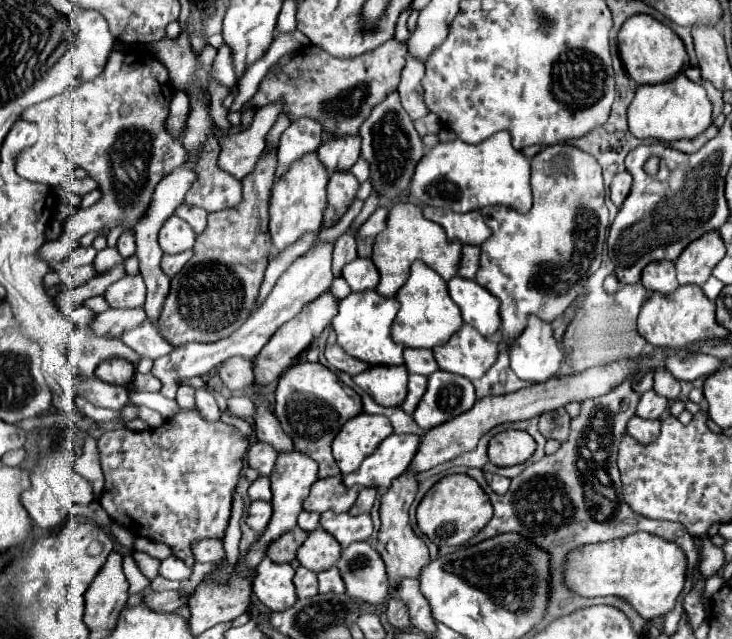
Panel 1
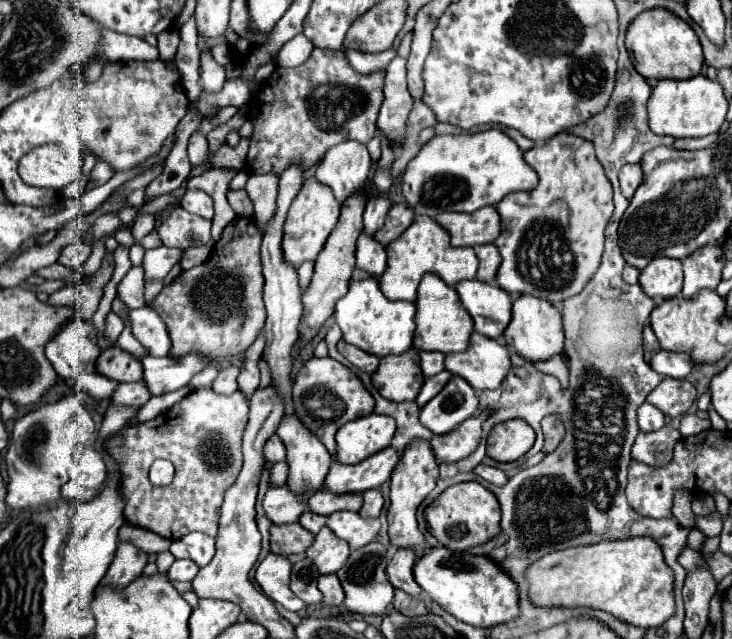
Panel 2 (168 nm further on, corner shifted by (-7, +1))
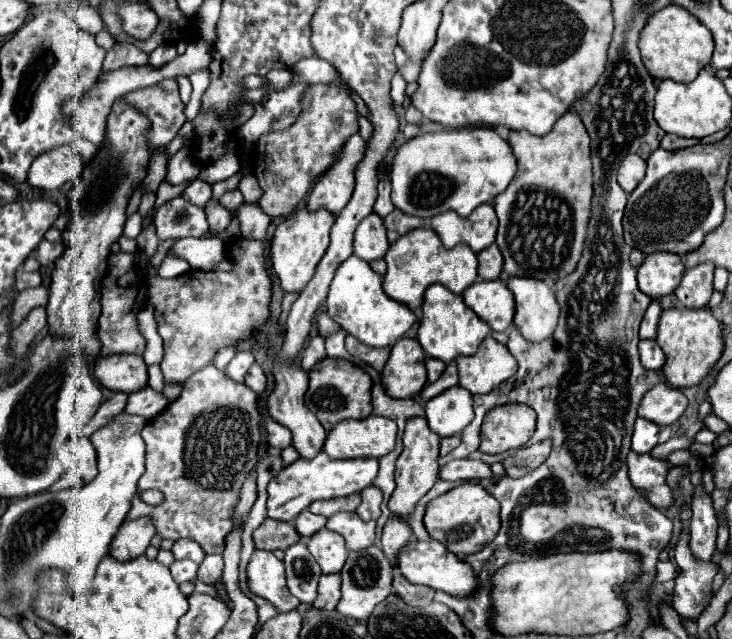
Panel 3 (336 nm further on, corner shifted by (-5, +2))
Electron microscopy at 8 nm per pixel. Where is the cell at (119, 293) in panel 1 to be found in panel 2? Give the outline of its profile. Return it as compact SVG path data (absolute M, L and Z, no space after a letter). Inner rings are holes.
M165 245L159 249L147 251L145 259L143 259L145 277L147 279L165 279L167 273L173 269L173 265L179 263L181 253L185 253L185 249L169 249Z

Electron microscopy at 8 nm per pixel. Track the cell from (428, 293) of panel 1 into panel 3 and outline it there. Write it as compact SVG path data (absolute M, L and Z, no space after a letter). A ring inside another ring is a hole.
M431 284L425 290L425 300L421 306L421 322L419 322L419 332L417 332L417 342L421 344L421 348L425 350L427 356L431 358L439 358L445 364L453 362L457 356L467 356L467 354L475 354L479 344L483 342L483 338L491 332L489 326L479 320L479 316L475 316L475 312L471 308L465 306L463 298L453 294L451 290L447 290L441 284Z

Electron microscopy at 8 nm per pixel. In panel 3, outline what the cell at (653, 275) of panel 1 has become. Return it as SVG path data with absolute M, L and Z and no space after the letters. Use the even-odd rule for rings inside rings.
M653 252L637 270L639 290L651 298L673 294L681 282L683 270L685 266L679 256L669 252Z

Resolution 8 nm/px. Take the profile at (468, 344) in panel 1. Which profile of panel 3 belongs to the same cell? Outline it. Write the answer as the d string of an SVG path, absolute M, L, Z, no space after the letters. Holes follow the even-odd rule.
M487 336L473 356L459 356L457 360L459 384L471 394L487 394L503 380L515 374L517 360L507 346Z

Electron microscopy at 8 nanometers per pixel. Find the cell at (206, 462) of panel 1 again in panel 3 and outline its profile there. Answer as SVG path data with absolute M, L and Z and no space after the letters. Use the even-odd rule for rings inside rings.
M213 364L187 378L179 398L141 430L147 446L147 470L139 480L139 492L153 488L163 492L165 500L159 506L149 506L135 496L127 520L149 516L161 538L193 538L207 554L223 554L225 536L233 528L231 508L239 500L243 480L257 464L261 434L257 400L255 392L227 380L225 372Z

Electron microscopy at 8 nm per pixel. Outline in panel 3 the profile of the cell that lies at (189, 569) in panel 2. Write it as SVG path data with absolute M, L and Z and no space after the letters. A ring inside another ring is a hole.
M175 560L175 562L169 566L169 570L171 570L171 574L173 574L173 580L175 580L177 584L195 580L197 568L199 568L199 566L197 566L195 562L191 562L191 560Z

